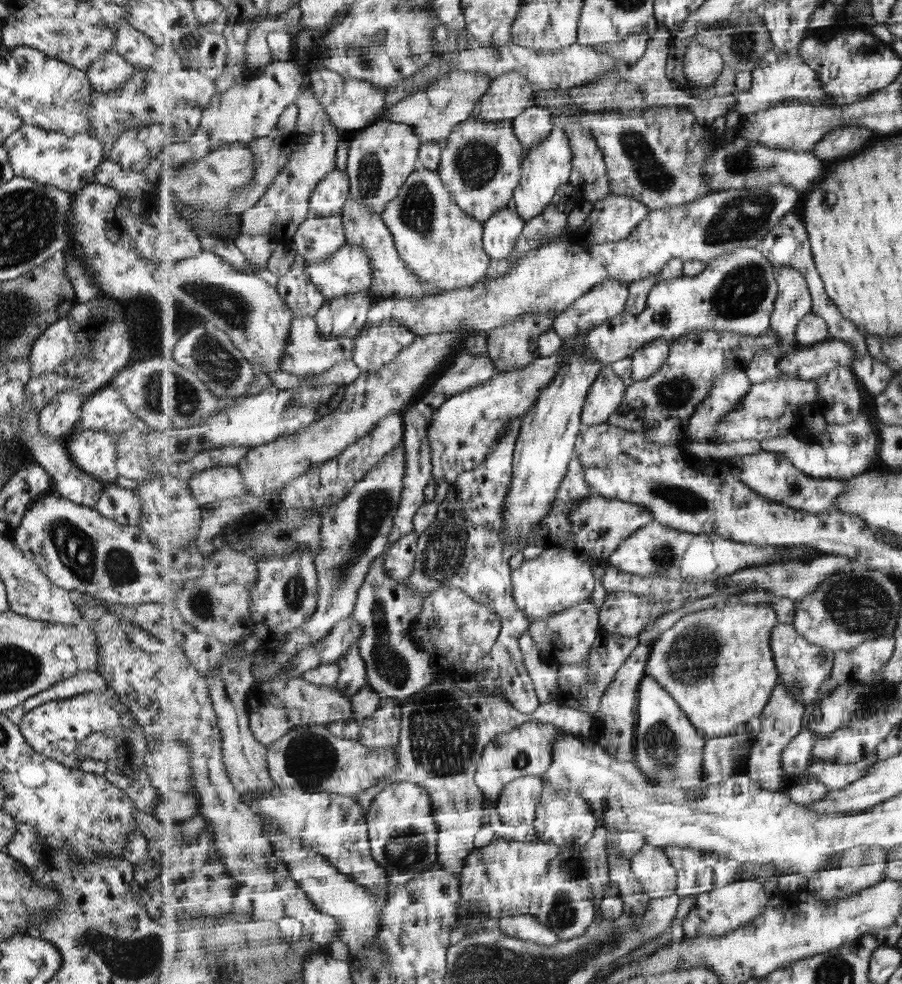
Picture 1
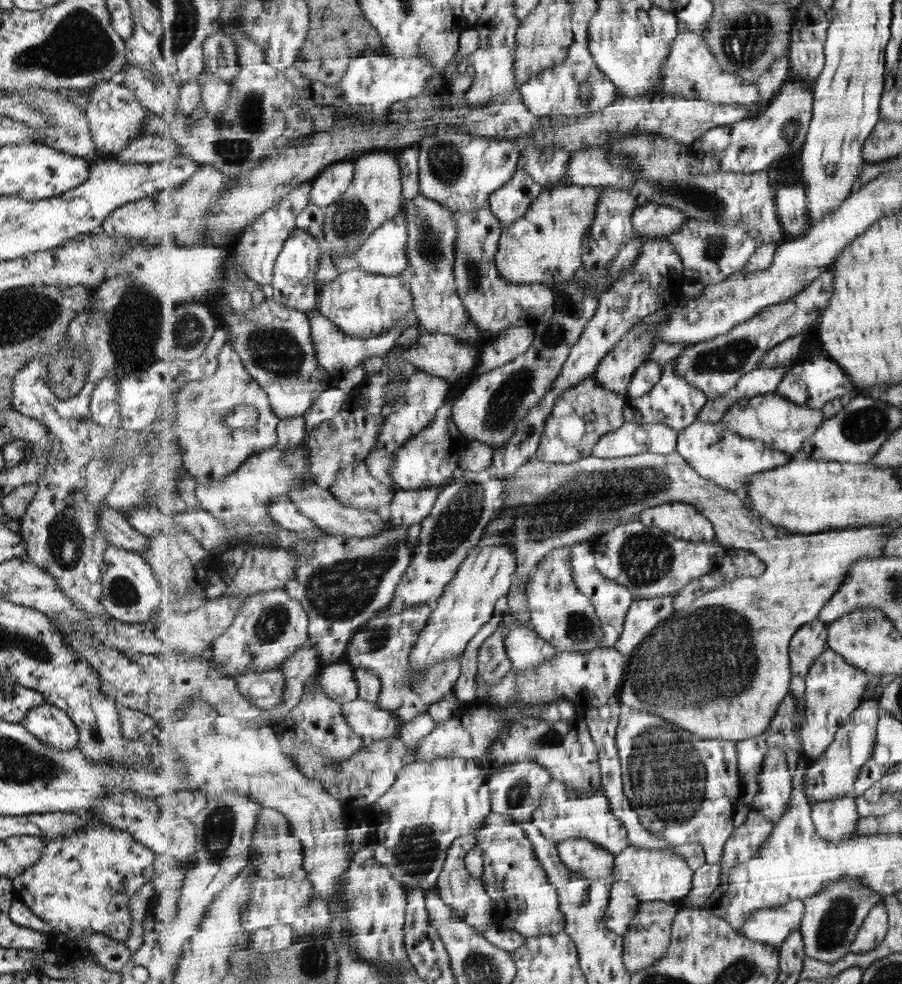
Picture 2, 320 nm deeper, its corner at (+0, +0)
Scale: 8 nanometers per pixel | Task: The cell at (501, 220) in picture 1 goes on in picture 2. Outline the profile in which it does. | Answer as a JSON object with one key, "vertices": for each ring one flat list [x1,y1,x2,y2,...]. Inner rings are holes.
{"vertices":[[523,165,516,170,515,176,501,189,490,196,490,207,500,220,503,231,510,224,524,217,537,197,545,192,545,187,525,170]]}

